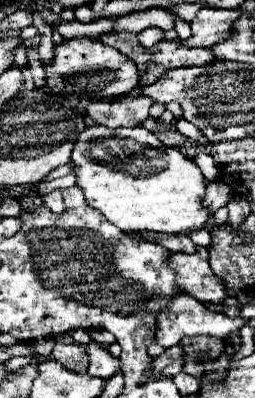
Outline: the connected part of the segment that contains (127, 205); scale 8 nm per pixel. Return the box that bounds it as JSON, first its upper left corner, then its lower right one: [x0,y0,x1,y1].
[70,127,210,233]

